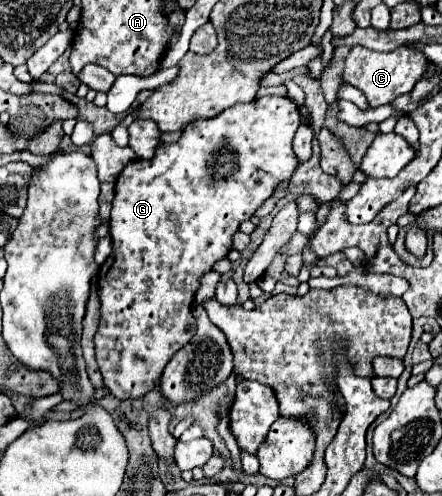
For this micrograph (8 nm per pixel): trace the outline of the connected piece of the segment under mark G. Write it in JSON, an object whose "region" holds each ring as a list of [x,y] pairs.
{"region":[[[265,96],[265,98],[257,98],[249,104],[239,104],[239,106],[227,108],[223,114],[219,114],[215,118],[191,122],[187,128],[183,128],[181,140],[175,144],[159,146],[153,160],[133,160],[131,164],[127,164],[123,168],[123,172],[119,174],[119,178],[115,182],[115,198],[113,198],[113,208],[111,208],[111,218],[109,218],[113,252],[101,264],[99,274],[97,274],[97,278],[99,278],[99,300],[101,300],[101,324],[99,324],[99,330],[95,334],[95,358],[99,364],[99,372],[103,376],[103,382],[111,390],[113,396],[117,396],[119,400],[145,396],[157,384],[163,368],[173,358],[173,354],[193,338],[195,318],[191,314],[191,302],[195,300],[199,278],[201,278],[201,274],[209,272],[211,266],[219,258],[225,258],[229,254],[231,238],[237,232],[239,224],[243,220],[249,220],[253,216],[253,212],[275,192],[275,186],[281,184],[283,180],[289,180],[291,174],[295,172],[297,158],[293,154],[291,142],[293,142],[293,136],[295,136],[295,130],[299,128],[299,124],[301,124],[301,114],[299,114],[297,104],[293,100],[281,98],[281,96]]]}

